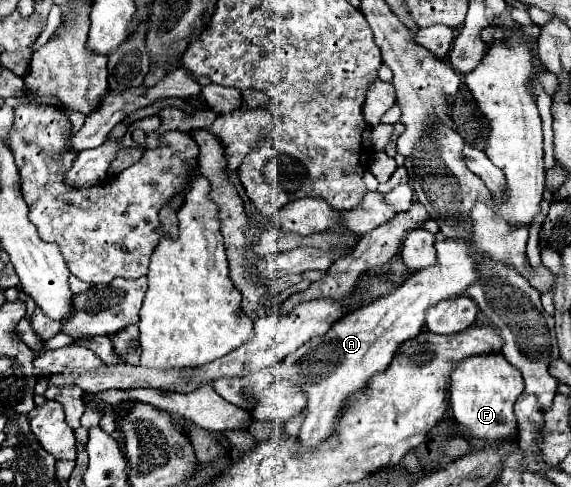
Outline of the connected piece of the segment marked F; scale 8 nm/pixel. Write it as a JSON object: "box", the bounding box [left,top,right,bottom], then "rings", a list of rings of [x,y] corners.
{"box":[450,355,524,441],"rings":[[[472,355],[454,363],[450,381],[450,407],[454,419],[470,439],[506,441],[518,437],[514,403],[524,389],[522,375],[502,355]]]}

